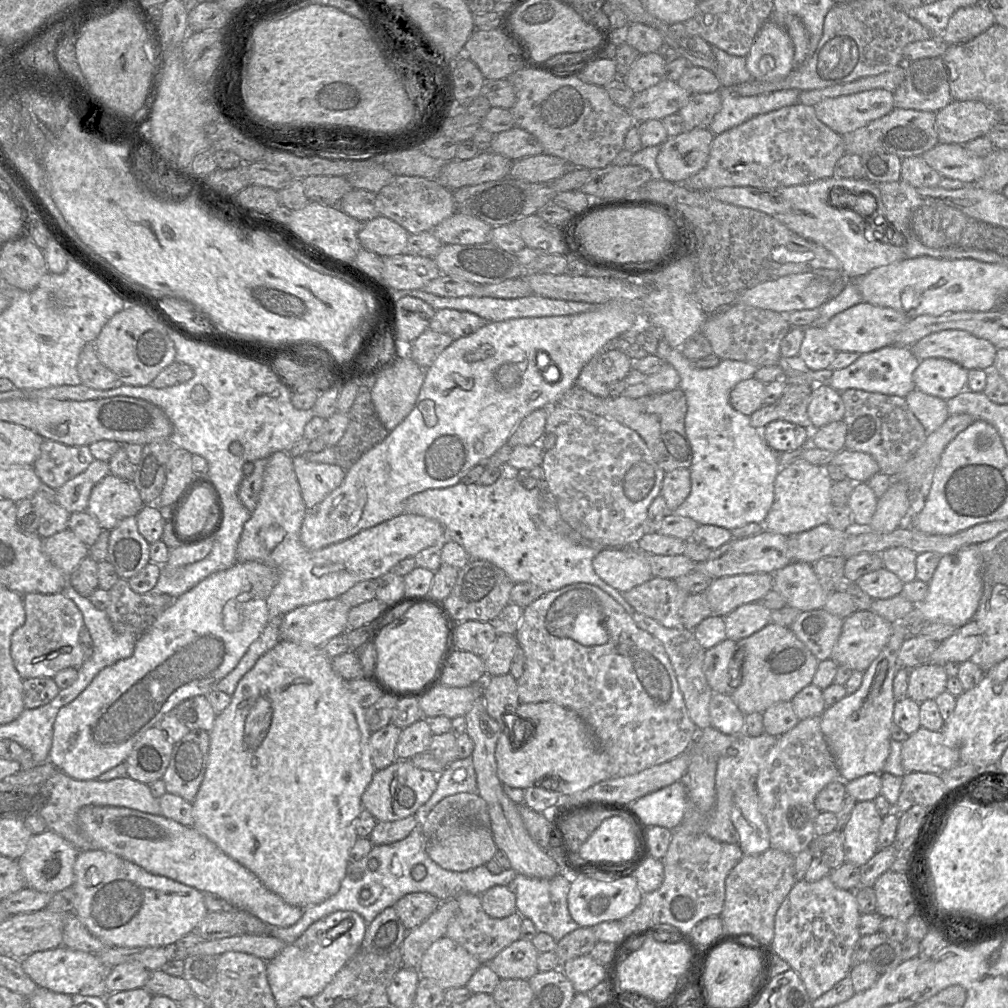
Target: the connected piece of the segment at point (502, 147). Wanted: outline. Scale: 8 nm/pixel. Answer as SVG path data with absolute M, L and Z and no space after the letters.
M519 127L494 134L490 151L511 160L544 153L543 146L539 140L528 131Z

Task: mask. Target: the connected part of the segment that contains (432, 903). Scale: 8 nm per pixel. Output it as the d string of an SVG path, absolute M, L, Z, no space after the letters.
M414 892L400 898L393 908L407 931L423 923L442 901L426 892Z

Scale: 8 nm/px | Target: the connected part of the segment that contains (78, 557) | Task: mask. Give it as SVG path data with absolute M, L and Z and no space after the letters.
M69 529L44 538L43 549L51 562L66 576L89 556L89 547Z

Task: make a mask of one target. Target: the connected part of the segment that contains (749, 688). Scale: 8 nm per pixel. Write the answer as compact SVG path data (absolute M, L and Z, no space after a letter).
M769 623L758 632L737 641L742 681L730 695L745 714L763 713L770 706L790 701L804 687L812 683L819 660L801 642L790 627Z

